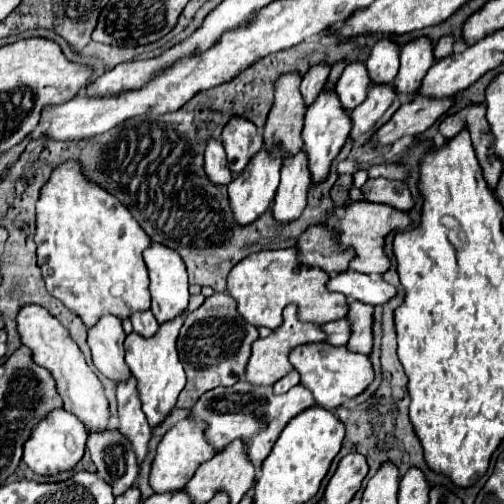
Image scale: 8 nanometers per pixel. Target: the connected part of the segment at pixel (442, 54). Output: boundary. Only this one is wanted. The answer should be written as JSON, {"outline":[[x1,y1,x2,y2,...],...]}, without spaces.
{"outline":[[443,36,433,50,433,56,435,56,435,60,441,60,451,54,453,54,453,36]]}

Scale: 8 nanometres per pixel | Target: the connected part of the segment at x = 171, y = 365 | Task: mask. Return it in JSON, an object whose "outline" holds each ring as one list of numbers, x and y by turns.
{"outline":[[177,318,177,322,165,322,165,326,159,326,159,332,153,338,141,338,139,334,129,334,125,340,125,362,131,368,133,378,137,380,137,392,141,400,141,410,147,416,147,422,151,428,159,426,175,408,177,396,185,386,185,370,179,362,175,340,183,326,185,318]]}

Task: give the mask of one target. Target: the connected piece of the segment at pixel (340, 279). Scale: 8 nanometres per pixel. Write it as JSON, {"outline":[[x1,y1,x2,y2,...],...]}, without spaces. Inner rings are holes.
{"outline":[[351,270,331,276,329,290,341,292,349,300,359,300,371,306,383,306,397,294,397,288,387,284,381,276,367,276]]}

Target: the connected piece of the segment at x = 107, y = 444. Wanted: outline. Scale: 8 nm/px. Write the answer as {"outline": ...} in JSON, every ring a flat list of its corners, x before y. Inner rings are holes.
{"outline":[[115,428,105,430,105,434,89,434,87,440,87,448,91,452,91,460,97,466,97,474,113,488,115,496,121,496,123,492,127,492,139,470,137,470,137,460,133,458,133,450,129,450,129,442,125,442,125,438,121,438,121,434,117,434]]}

